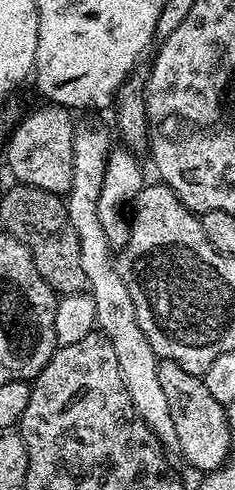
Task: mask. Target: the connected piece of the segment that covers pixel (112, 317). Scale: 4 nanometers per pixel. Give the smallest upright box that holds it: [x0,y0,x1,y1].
[64,123,183,465]

